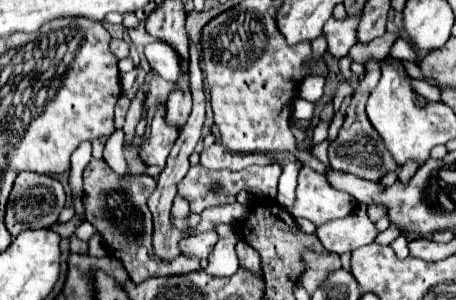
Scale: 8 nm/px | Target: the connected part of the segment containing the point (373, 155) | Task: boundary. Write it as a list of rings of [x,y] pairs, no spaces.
[[[368,61],[366,63],[368,67],[368,73],[364,75],[364,79],[360,81],[358,89],[354,91],[352,95],[352,103],[346,111],[346,121],[338,133],[338,137],[332,141],[330,145],[330,165],[332,169],[336,171],[344,171],[344,173],[352,173],[352,175],[358,175],[362,179],[368,179],[368,181],[380,181],[382,175],[386,175],[388,171],[394,171],[396,169],[396,163],[394,159],[390,157],[390,153],[386,151],[380,135],[374,131],[374,127],[370,125],[366,114],[366,99],[370,95],[370,91],[378,85],[380,81],[380,61]]]

